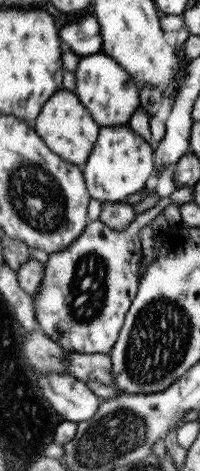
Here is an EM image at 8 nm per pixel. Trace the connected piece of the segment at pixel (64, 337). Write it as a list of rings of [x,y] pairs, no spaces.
[[[169,196],[160,198],[153,207],[136,214],[133,220],[120,231],[113,230],[96,219],[86,224],[81,234],[67,248],[48,255],[47,264],[44,266],[45,276],[37,288],[36,296],[31,297],[34,306],[33,315],[43,335],[56,342],[65,351],[108,354],[117,340],[124,316],[128,312],[138,286],[138,268],[143,259],[139,229],[149,225],[152,219],[169,204],[172,204]]]

